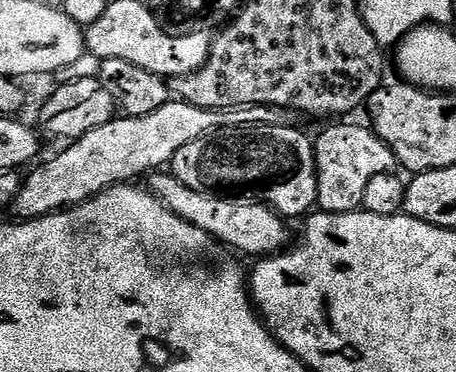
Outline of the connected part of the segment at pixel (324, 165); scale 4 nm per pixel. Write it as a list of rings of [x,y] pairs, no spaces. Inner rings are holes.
[[[337,121],[321,136],[316,136],[313,144],[315,165],[317,166],[317,207],[326,215],[342,215],[362,210],[363,193],[371,177],[379,173],[390,173],[398,166],[398,161],[387,149],[387,145],[373,131],[372,126],[360,127],[353,121]]]

